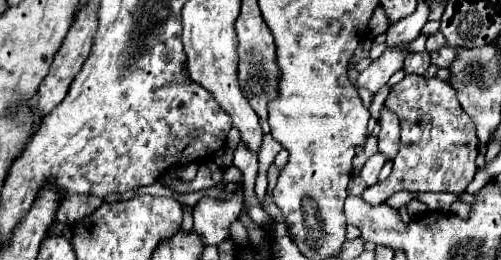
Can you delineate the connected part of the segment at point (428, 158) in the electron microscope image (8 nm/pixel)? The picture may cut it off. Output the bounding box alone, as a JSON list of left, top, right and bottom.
[363,74,479,206]

